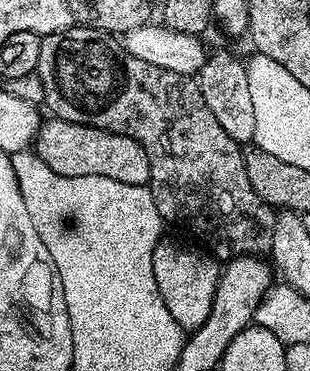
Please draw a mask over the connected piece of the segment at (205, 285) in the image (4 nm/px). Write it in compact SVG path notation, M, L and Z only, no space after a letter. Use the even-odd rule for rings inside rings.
M160 241L155 246L153 273L159 295L165 301L165 309L182 327L184 332L195 333L206 322L215 301L221 267L210 254L202 255L191 247L178 247L175 243Z

